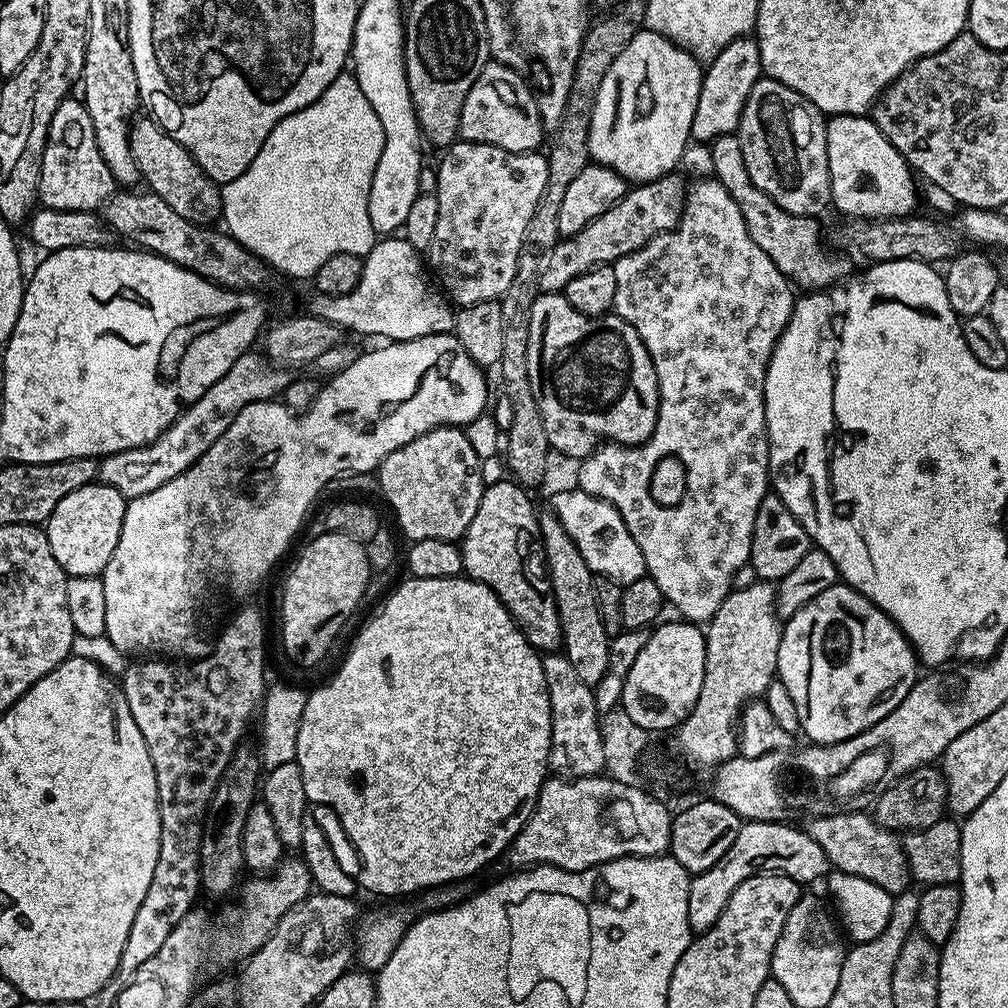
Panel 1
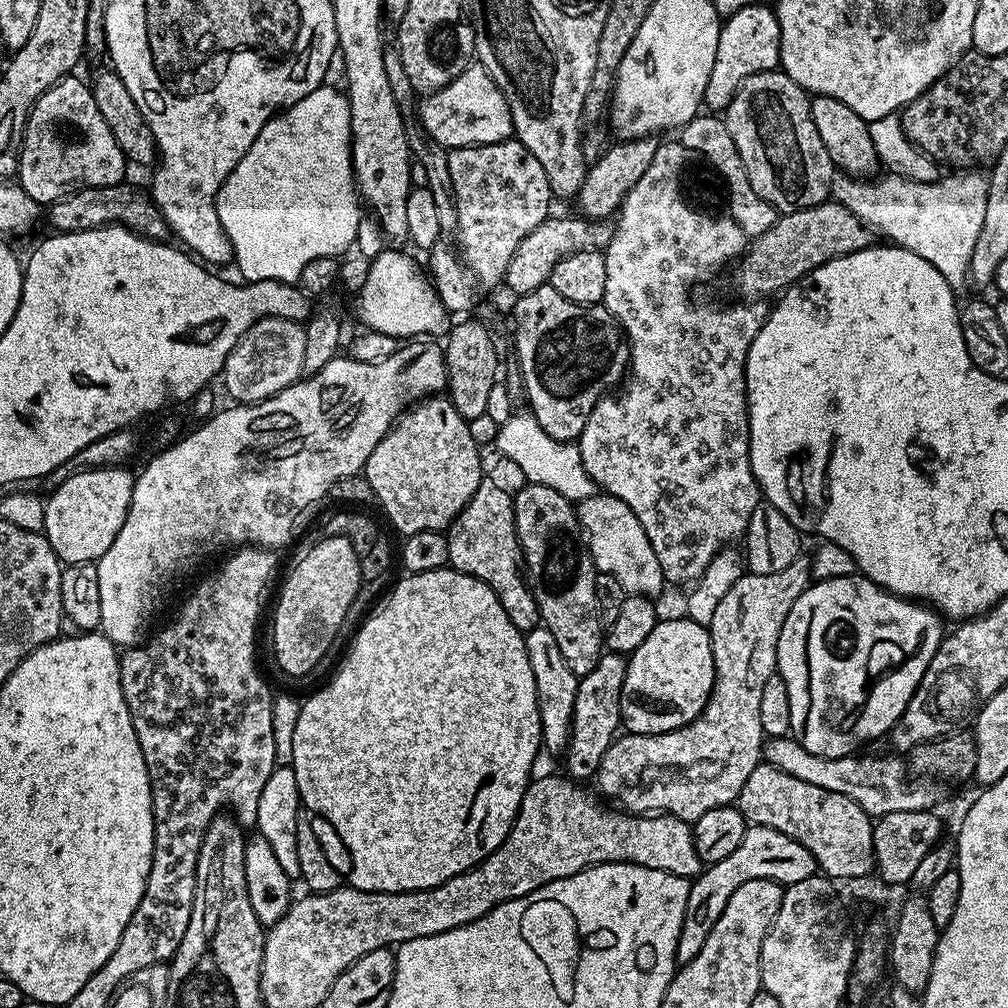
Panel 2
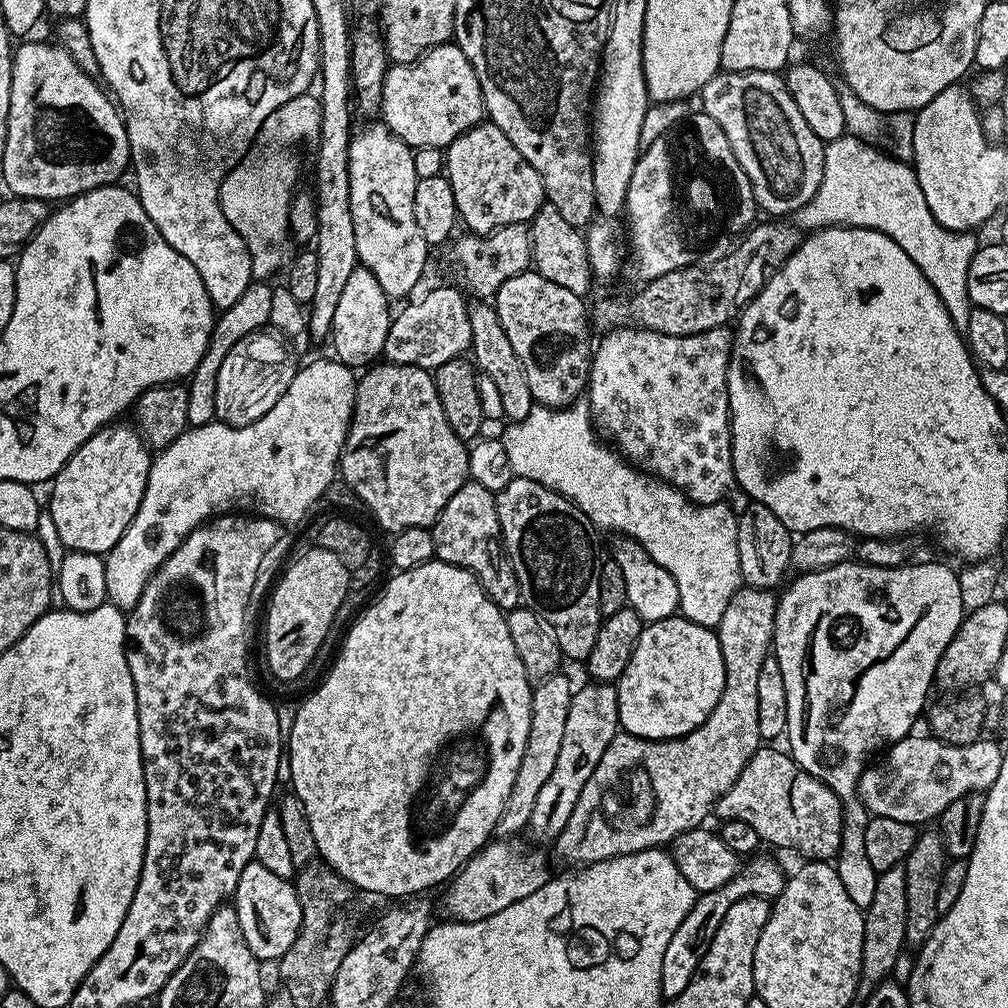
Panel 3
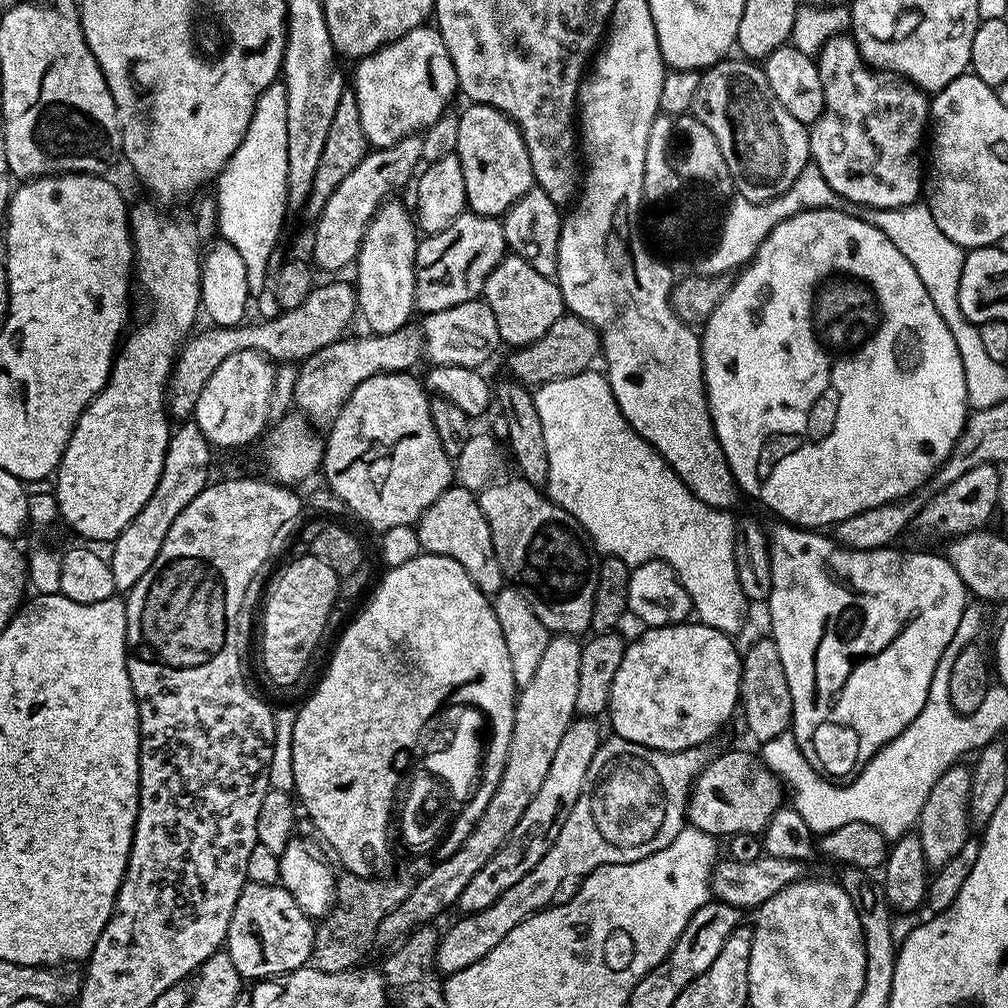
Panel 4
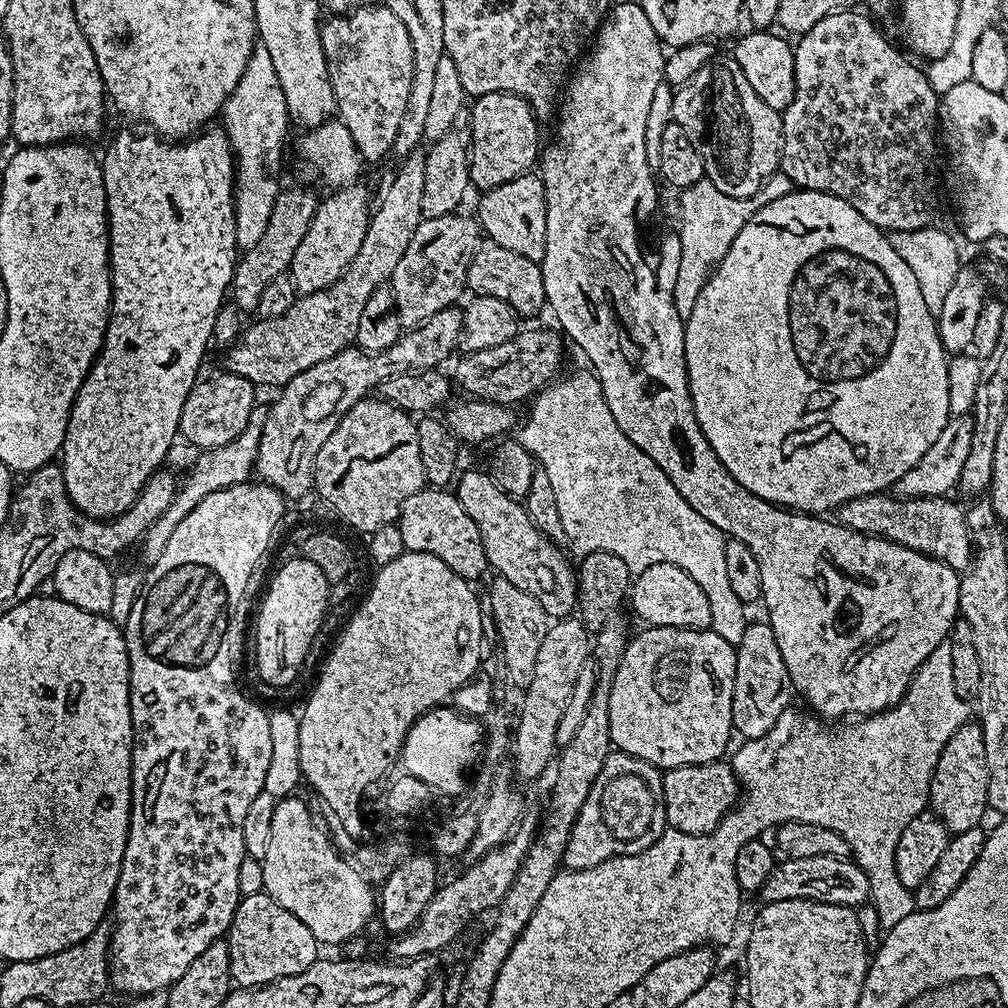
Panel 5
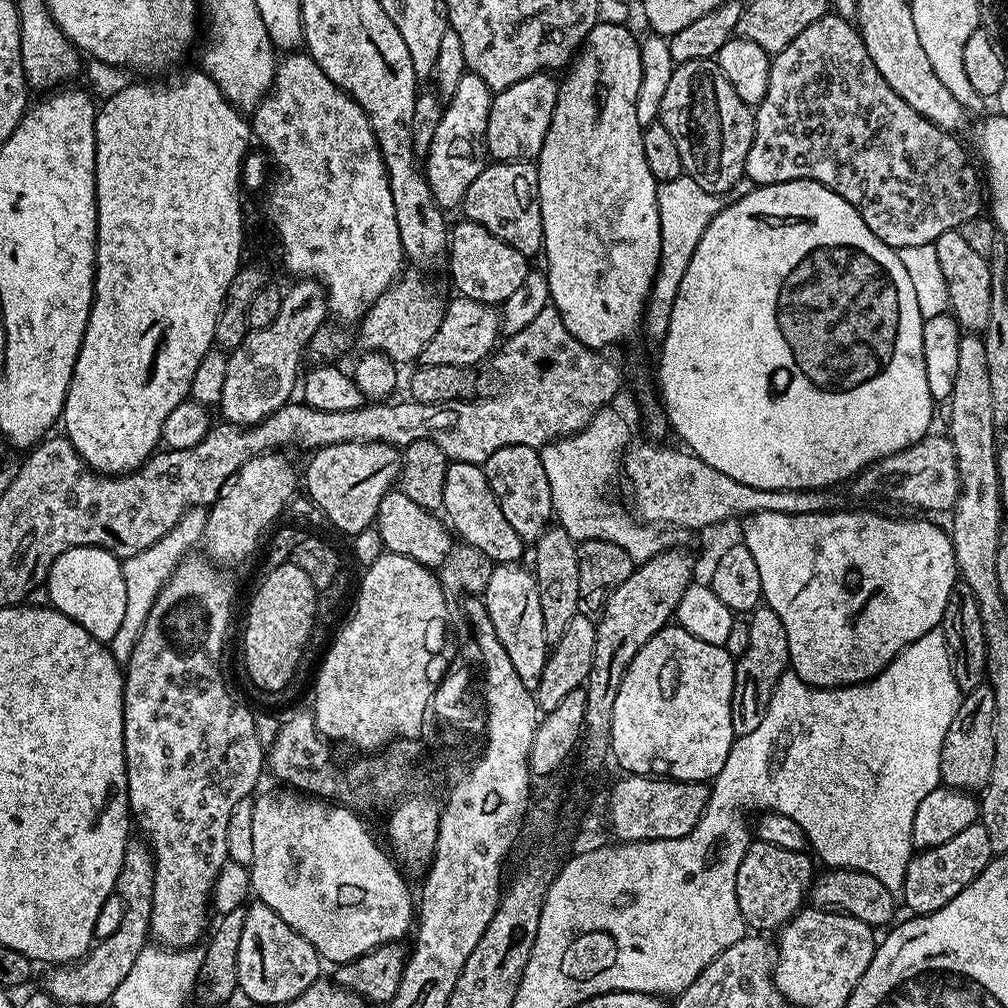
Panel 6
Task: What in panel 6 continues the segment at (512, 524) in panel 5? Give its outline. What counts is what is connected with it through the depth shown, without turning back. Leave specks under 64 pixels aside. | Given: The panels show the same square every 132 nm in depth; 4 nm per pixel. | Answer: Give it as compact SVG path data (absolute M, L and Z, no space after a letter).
M466 462L449 463L446 484L442 490L442 502L442 512L451 531L463 543L482 550L482 554L486 554L486 558L490 558L496 564L514 564L521 559L519 556L523 554L526 542L521 536L514 534L514 526L506 522L492 488L488 485L488 475L481 465Z

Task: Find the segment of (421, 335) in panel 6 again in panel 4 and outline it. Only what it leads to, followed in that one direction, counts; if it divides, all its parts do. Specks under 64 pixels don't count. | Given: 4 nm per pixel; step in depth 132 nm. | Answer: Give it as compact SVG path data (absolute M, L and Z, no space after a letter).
M465 210L446 230L425 235L416 245L416 307L421 313L450 310L462 302L477 299L484 291L486 278L498 266L506 255L504 226L497 217L477 216L471 210Z

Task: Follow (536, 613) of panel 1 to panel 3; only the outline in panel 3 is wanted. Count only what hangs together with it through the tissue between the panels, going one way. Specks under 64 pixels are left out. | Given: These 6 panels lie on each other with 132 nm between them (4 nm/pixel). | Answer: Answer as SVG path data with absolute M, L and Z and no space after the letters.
M470 478L460 487L458 494L454 494L454 498L450 498L446 506L442 506L442 514L438 514L431 530L436 547L435 559L457 564L467 572L474 573L482 590L500 607L501 612L507 614L513 608L521 607L520 583L511 562L504 554L500 538L495 492Z

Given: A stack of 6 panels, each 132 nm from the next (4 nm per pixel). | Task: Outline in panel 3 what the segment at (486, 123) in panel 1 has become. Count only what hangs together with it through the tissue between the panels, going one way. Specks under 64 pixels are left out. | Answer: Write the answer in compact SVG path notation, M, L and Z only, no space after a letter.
M455 42L429 48L411 64L392 64L385 74L379 115L409 148L447 149L466 130L485 119L484 99L474 66Z

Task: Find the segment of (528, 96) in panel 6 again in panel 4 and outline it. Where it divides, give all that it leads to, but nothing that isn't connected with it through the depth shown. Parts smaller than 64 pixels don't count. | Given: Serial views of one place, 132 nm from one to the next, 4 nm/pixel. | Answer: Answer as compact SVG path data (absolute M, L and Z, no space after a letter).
M469 103L465 112L459 113L458 142L455 155L462 162L462 178L466 178L467 207L477 216L503 217L509 212L536 184L535 175L531 170L530 154L526 150L526 142L522 138L519 126L506 114L499 112L497 108L491 108L485 104Z

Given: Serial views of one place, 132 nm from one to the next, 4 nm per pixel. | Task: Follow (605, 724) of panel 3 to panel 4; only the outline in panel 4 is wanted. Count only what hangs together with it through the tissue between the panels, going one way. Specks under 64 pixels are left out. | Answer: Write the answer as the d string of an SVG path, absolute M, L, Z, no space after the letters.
M576 718L572 725L562 734L562 742L554 753L554 762L550 762L550 771L546 774L546 782L542 782L542 790L534 794L530 806L526 806L526 814L522 814L522 822L514 826L514 830L506 838L506 842L470 878L470 886L462 890L458 905L461 913L481 912L486 906L494 906L510 886L522 882L538 862L554 846L566 818L570 818L570 810L574 810L574 802L578 802L578 794L582 794L582 786L586 782L586 770L590 770L590 762L594 762L594 754L598 754L598 746L602 742L600 728L595 719Z

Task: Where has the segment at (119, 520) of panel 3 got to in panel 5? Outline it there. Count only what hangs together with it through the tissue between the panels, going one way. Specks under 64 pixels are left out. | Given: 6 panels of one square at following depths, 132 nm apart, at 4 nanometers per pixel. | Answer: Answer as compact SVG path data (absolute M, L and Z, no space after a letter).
M212 127L183 142L169 142L155 134L135 136L132 132L120 132L113 138L108 153L102 156L104 193L108 203L108 262L112 274L112 307L108 314L108 329L104 335L104 345L101 346L100 353L96 356L96 363L88 372L88 377L78 390L72 413L68 419L68 428L64 431L64 447L62 449L64 485L68 491L68 497L72 499L79 512L86 516L95 516L97 520L110 520L121 516L139 498L140 493L148 484L148 479L156 472L161 471L163 464L160 463L167 458L172 443L178 440L182 406L201 375L201 373L199 374L200 363L203 362L204 351L207 350L208 344L210 345L212 340L214 318L218 314L218 310L224 307L226 297L230 292L232 272L238 263L236 198L234 195L238 169L232 155L232 145L228 143L223 127Z

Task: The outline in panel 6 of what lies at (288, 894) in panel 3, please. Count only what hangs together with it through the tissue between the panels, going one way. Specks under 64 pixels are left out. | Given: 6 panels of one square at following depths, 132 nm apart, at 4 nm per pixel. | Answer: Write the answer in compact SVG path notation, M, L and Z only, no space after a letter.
M261 902L252 903L249 903L244 908L242 942L238 942L239 991L241 993L245 992L256 1004L280 1004L280 1006L287 1006L294 998L298 998L298 994L302 994L311 984L315 984L317 980L321 979L321 956L302 934L296 933L270 906Z

